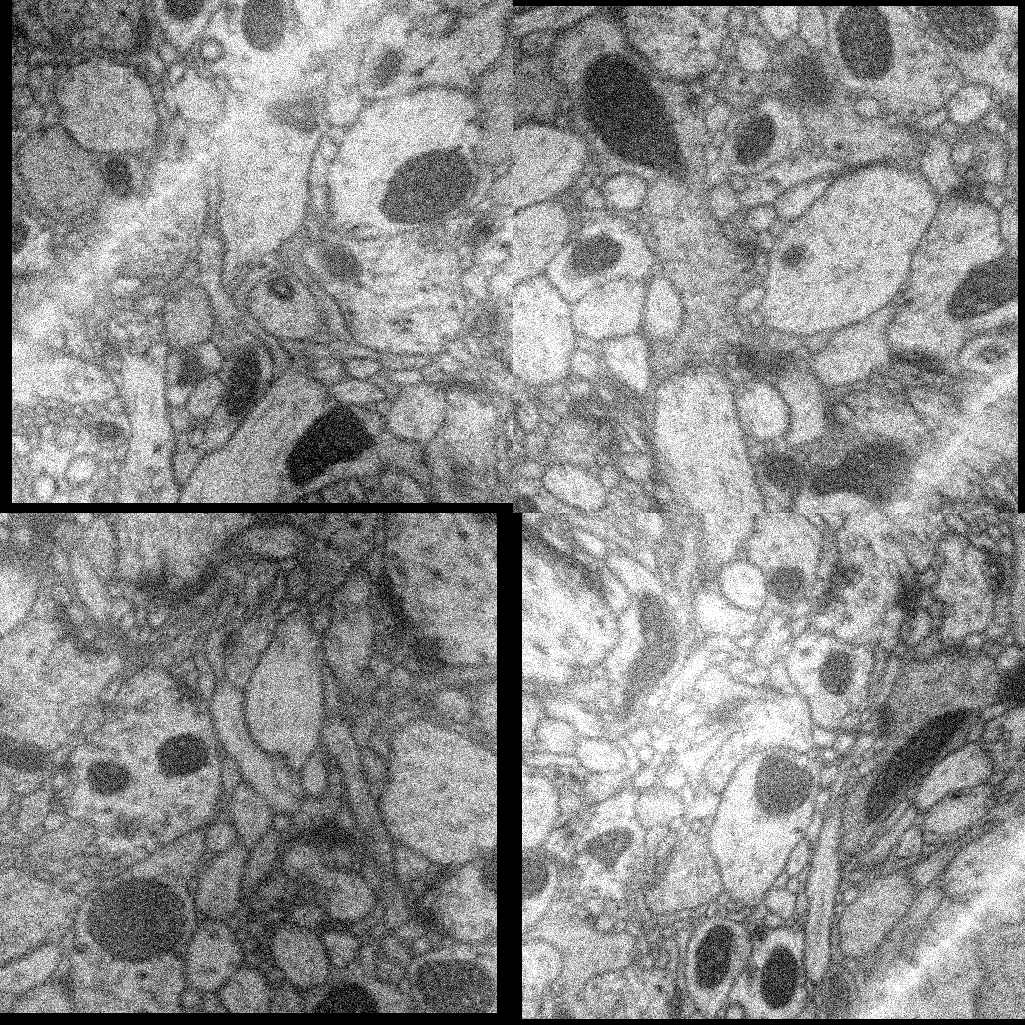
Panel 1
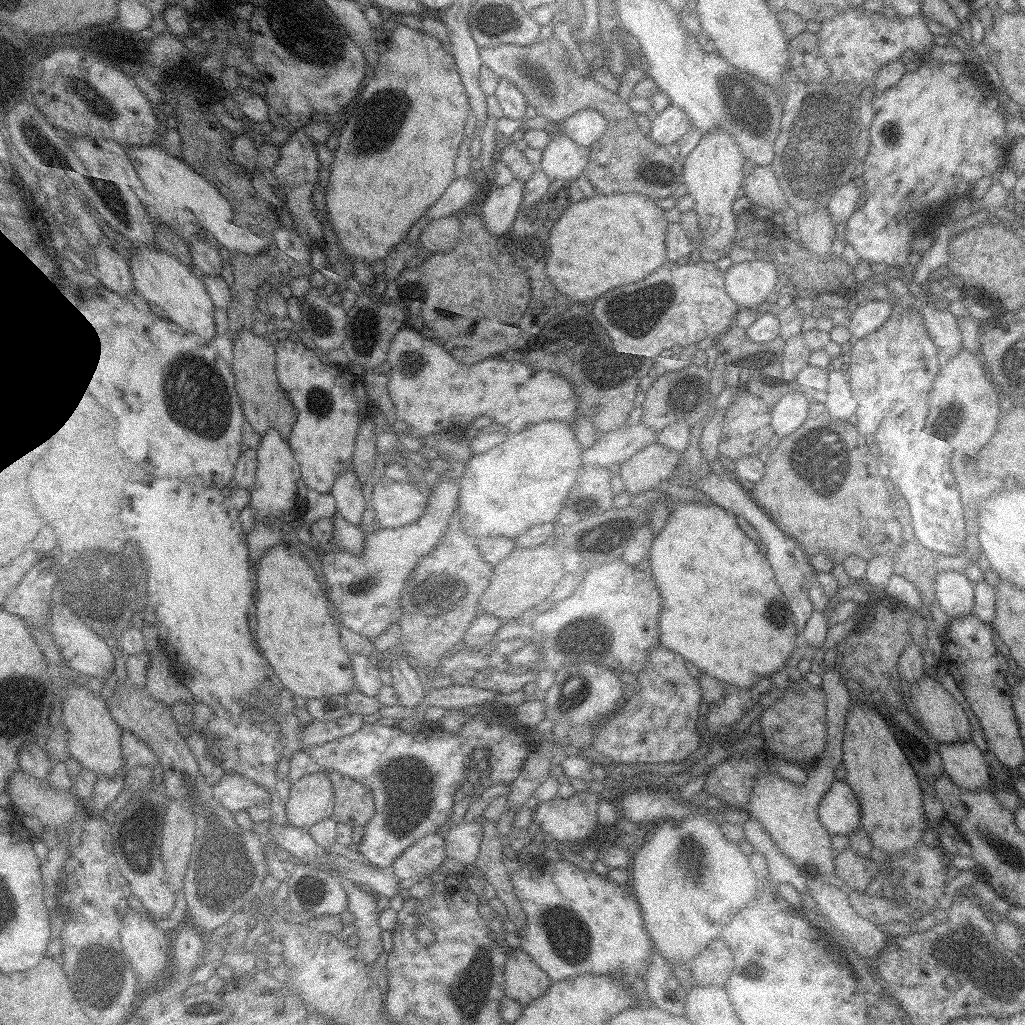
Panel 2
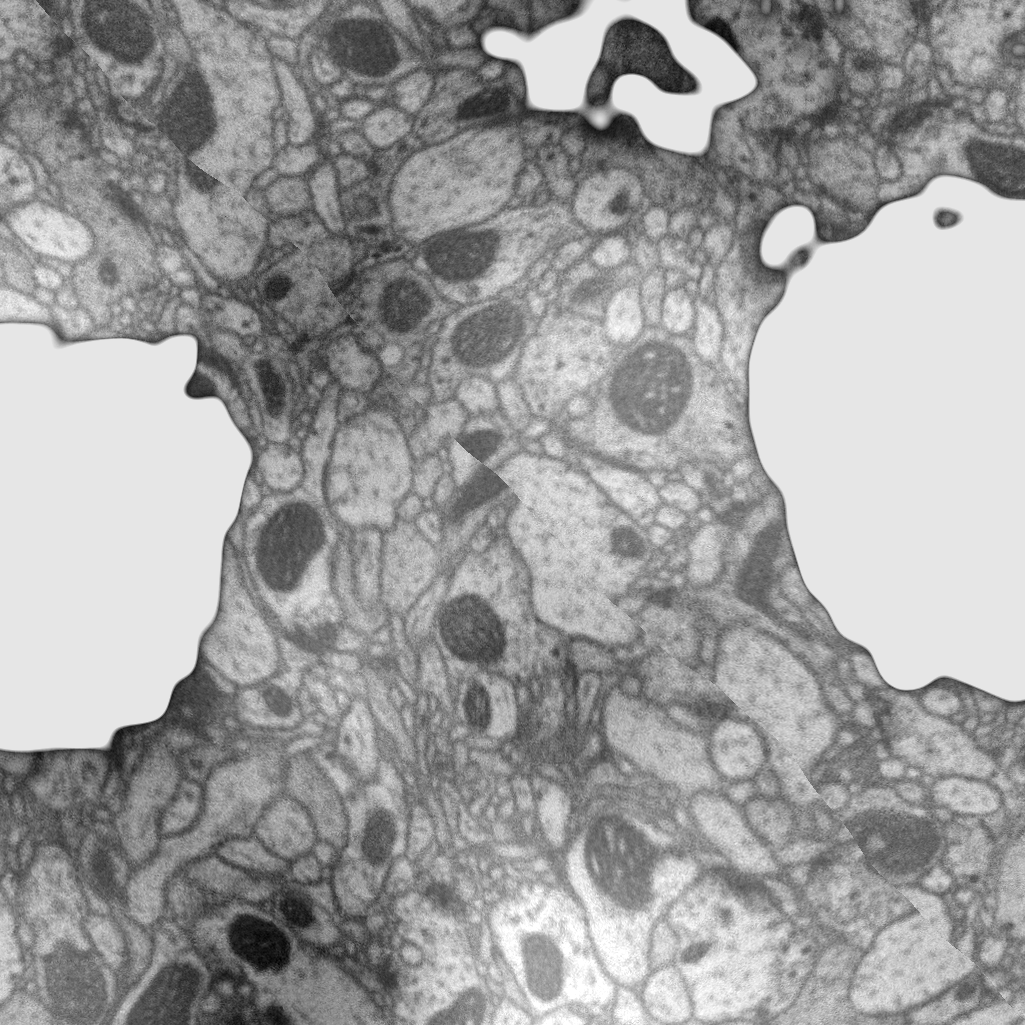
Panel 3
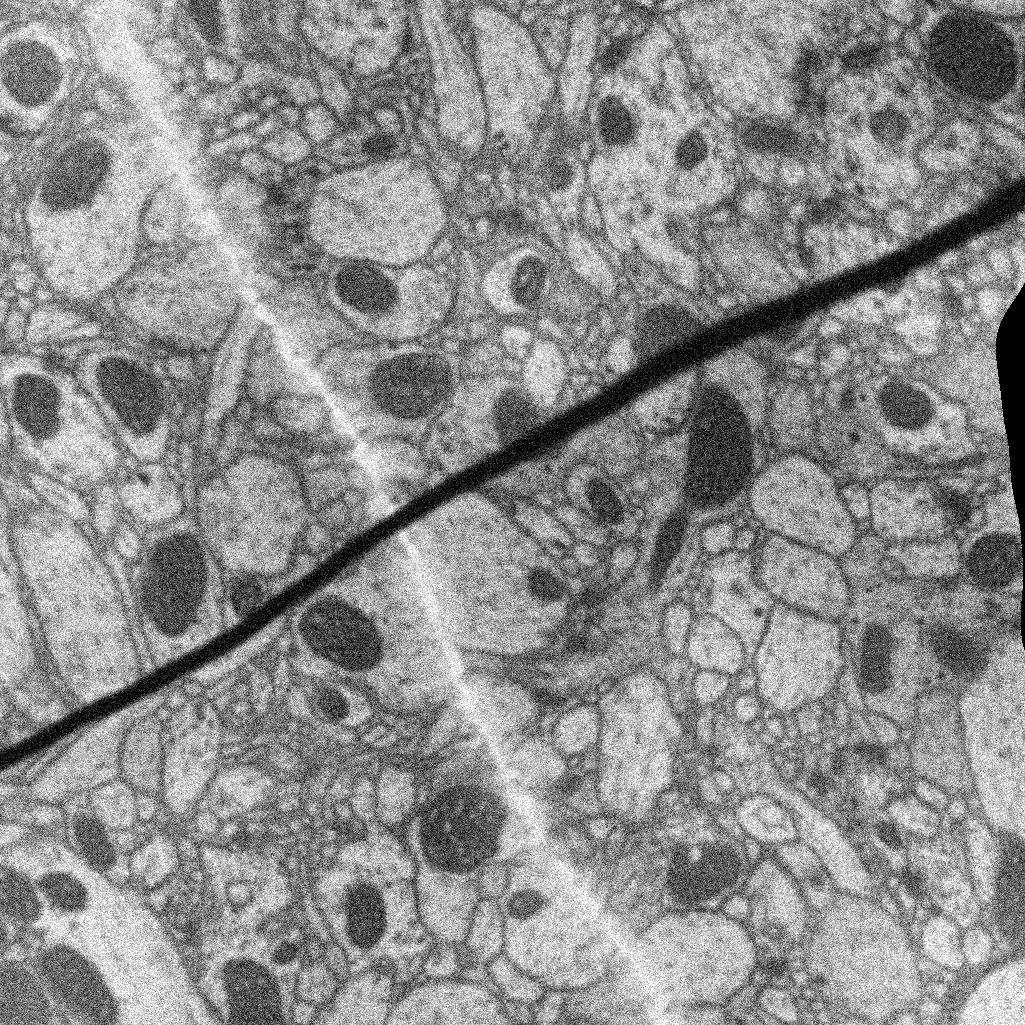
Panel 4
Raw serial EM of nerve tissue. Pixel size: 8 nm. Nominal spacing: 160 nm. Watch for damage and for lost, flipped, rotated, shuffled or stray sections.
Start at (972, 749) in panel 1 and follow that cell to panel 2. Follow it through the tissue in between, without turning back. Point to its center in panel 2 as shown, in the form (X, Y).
(186, 197)

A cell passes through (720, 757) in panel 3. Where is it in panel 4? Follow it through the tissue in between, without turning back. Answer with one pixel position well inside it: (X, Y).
(576, 731)

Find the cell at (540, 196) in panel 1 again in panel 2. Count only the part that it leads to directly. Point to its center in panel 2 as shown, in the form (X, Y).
(1023, 539)

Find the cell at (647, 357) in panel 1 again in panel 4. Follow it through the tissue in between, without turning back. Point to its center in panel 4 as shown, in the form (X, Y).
(707, 688)

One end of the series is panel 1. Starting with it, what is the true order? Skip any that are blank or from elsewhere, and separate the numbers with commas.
1, 4, 3, 2

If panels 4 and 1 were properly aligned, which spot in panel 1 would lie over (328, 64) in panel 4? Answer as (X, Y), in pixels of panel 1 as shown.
(533, 659)

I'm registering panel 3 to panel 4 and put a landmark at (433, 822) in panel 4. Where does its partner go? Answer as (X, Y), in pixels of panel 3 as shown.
(595, 863)

